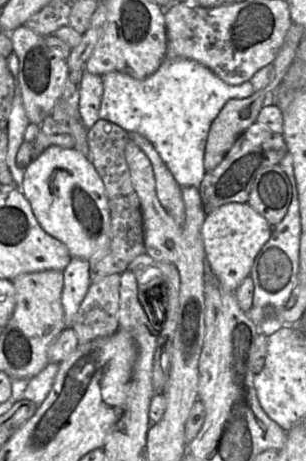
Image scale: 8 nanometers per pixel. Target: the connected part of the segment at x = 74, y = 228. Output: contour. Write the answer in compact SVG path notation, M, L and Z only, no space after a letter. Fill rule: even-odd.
M56 145L46 148L25 168L20 189L30 202L40 226L46 233L65 244L71 257L89 261L95 255L101 255L107 248L111 231L110 199L93 164L78 150Z

